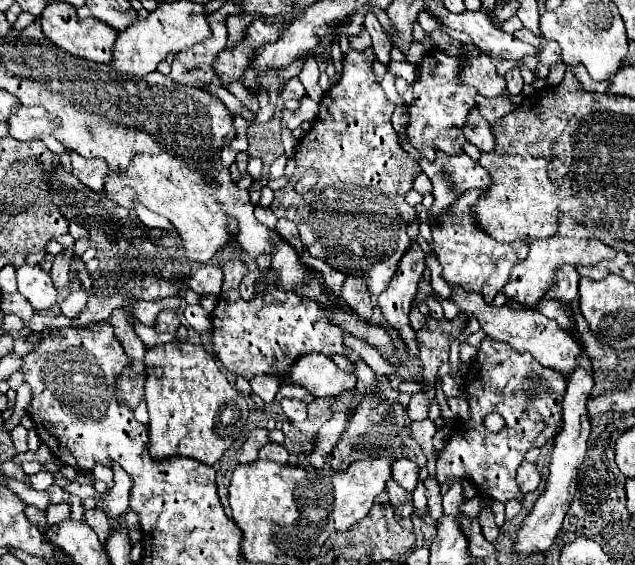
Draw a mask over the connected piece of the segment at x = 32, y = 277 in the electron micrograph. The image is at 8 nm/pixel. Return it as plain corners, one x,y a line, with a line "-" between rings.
22,265
16,269
18,277
18,291
32,303
36,311
50,309
56,303
56,287
40,265

